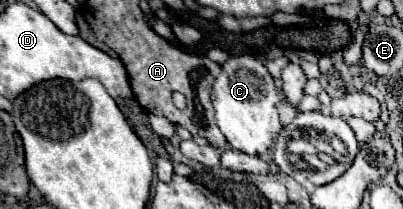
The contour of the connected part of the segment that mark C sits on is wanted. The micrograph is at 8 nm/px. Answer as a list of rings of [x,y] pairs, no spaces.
[[[252,55],[230,57],[222,65],[222,73],[212,87],[212,103],[216,111],[216,123],[228,143],[246,155],[264,155],[272,147],[280,133],[278,105],[280,95],[274,87],[274,79],[268,69]]]

